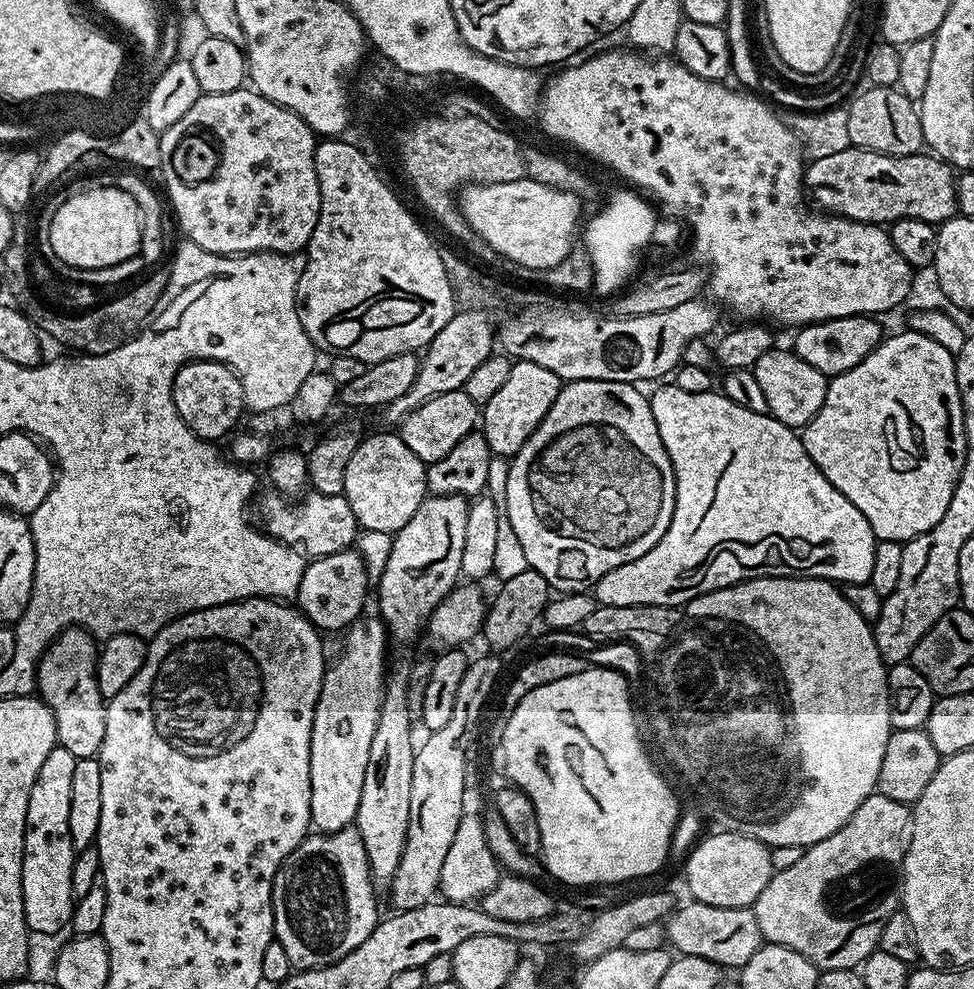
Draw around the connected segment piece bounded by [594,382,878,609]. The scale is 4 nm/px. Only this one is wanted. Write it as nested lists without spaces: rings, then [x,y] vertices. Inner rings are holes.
[[[674,382],[665,383],[660,387],[664,386],[665,388],[658,389],[656,393],[651,393],[650,403],[654,422],[658,426],[658,434],[662,438],[676,475],[674,514],[670,518],[670,526],[666,530],[666,534],[662,534],[662,538],[650,551],[642,554],[642,558],[638,558],[634,562],[626,562],[622,566],[610,570],[610,574],[606,574],[594,586],[594,596],[600,604],[610,606],[657,604],[663,608],[679,609],[707,592],[733,588],[736,584],[743,584],[745,580],[757,580],[763,576],[799,576],[814,580],[827,580],[840,586],[869,583],[870,570],[874,570],[874,550],[878,543],[874,530],[870,530],[870,522],[866,522],[862,510],[858,510],[858,506],[854,506],[854,502],[846,499],[821,474],[820,467],[812,461],[810,454],[805,450],[803,439],[793,429],[789,428],[787,424],[783,424],[782,421],[775,420],[768,412],[746,410],[742,406],[730,402],[730,398],[726,398],[719,391],[690,394],[687,390],[678,390],[678,386]]]

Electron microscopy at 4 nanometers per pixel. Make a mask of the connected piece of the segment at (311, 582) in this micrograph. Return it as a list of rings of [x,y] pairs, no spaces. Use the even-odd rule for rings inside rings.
[[[345,550],[309,559],[304,565],[302,582],[294,597],[295,603],[317,630],[325,633],[347,629],[361,619],[364,599],[368,596],[368,565],[359,551]]]

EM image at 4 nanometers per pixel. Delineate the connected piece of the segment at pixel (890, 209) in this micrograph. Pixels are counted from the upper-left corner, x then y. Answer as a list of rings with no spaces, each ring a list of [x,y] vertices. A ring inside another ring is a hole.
[[[849,146],[838,154],[815,157],[804,171],[804,183],[828,214],[881,226],[891,226],[895,220],[921,220],[939,226],[957,215],[958,176],[939,156],[924,155],[887,156]]]

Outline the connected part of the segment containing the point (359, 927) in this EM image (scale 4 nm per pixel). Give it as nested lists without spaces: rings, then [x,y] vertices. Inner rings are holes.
[[[355,827],[305,836],[304,841],[284,859],[272,883],[274,938],[286,950],[286,958],[290,958],[293,969],[324,968],[366,942],[378,923],[376,892],[372,887],[374,881],[368,871],[366,850]]]

